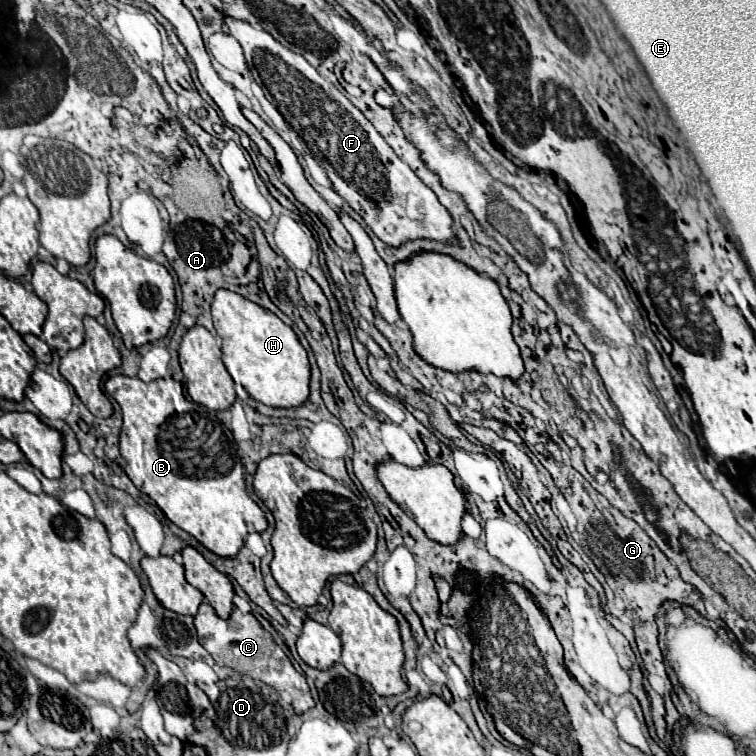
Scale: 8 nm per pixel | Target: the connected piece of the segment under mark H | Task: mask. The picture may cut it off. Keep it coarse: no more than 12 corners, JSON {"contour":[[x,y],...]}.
{"contour":[[230,290],[212,302],[224,364],[256,402],[298,408],[310,364],[294,330]]}

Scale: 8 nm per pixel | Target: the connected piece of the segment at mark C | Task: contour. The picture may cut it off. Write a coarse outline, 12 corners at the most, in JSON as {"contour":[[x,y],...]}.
{"contour":[[198,608],[198,640],[216,664],[314,706],[306,678],[252,614]]}

